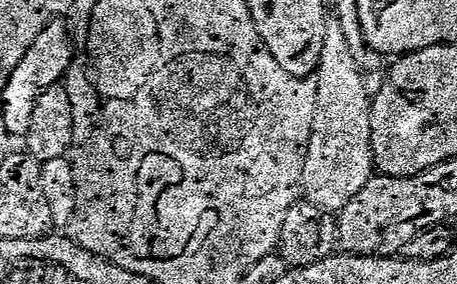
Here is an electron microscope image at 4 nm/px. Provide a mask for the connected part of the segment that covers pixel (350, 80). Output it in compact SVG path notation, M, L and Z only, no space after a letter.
M330 22L325 28L323 53L315 72L317 108L301 178L304 202L330 213L340 213L375 174L373 107L356 57L339 23Z

